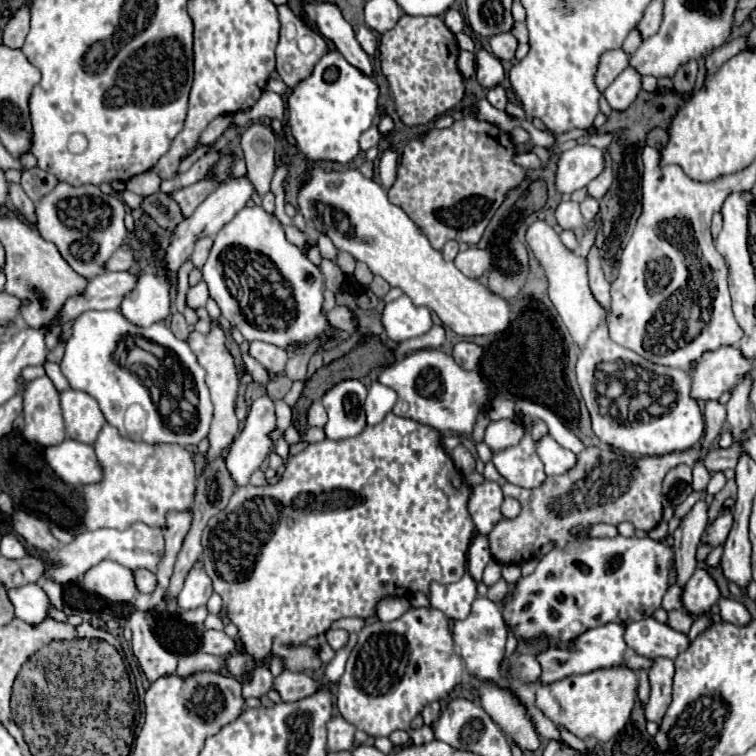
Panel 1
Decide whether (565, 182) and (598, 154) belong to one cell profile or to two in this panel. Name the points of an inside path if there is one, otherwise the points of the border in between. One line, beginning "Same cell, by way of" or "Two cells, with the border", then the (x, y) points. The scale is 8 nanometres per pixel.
Same cell, by way of (580, 164)

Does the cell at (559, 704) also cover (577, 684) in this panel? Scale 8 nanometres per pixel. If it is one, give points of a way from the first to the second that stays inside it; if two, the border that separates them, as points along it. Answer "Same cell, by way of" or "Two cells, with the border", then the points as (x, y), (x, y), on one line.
Same cell, by way of (572, 696)

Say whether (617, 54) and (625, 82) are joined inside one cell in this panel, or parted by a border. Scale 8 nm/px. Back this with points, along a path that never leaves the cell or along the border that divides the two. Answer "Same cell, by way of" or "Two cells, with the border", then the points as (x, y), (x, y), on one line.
Two cells, with the border (602, 93), (629, 66)

